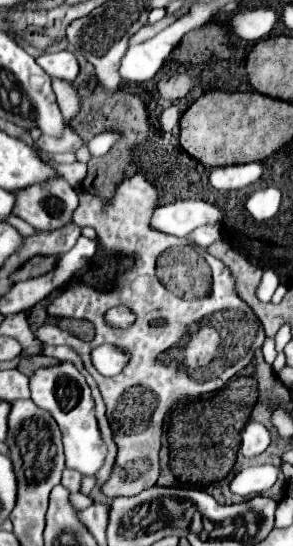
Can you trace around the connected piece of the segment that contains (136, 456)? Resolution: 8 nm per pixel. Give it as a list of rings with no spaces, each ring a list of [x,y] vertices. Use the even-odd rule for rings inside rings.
[[[135,174],[133,178],[129,178],[129,180],[125,180],[125,182],[121,182],[119,186],[117,186],[117,190],[115,190],[115,196],[109,200],[109,230],[105,230],[105,234],[99,234],[99,246],[101,246],[101,254],[95,254],[93,258],[91,258],[91,262],[83,268],[83,270],[79,270],[79,272],[75,272],[75,276],[71,276],[71,280],[67,280],[63,286],[61,286],[61,294],[47,306],[47,312],[49,314],[53,314],[53,316],[69,316],[69,318],[85,318],[85,320],[89,320],[89,322],[93,322],[93,326],[95,326],[95,338],[91,340],[91,342],[85,342],[85,340],[79,340],[79,338],[75,338],[73,334],[69,334],[69,332],[63,332],[63,330],[59,330],[59,328],[53,328],[53,326],[49,326],[49,328],[39,328],[39,330],[35,330],[35,336],[43,342],[43,344],[51,344],[51,346],[57,346],[57,344],[67,344],[67,346],[71,346],[71,348],[75,348],[77,350],[77,354],[83,358],[83,364],[85,364],[85,368],[89,370],[89,374],[95,378],[95,382],[97,382],[97,386],[99,386],[99,390],[101,390],[101,396],[103,396],[103,402],[105,402],[105,408],[107,408],[107,420],[109,420],[109,424],[111,424],[111,430],[113,430],[113,434],[115,434],[115,442],[117,442],[117,458],[115,458],[115,468],[111,470],[111,476],[109,476],[109,480],[105,482],[105,484],[101,484],[101,492],[107,496],[107,498],[117,498],[117,496],[137,496],[139,492],[143,492],[143,490],[147,490],[147,488],[151,488],[155,482],[157,482],[157,478],[159,478],[159,448],[161,448],[161,434],[163,434],[163,418],[167,416],[167,412],[173,408],[173,404],[175,402],[179,402],[181,398],[193,398],[193,396],[201,396],[201,394],[213,393],[219,391],[219,388],[223,388],[225,384],[228,382],[229,378],[233,378],[239,370],[243,370],[249,362],[251,362],[251,358],[253,358],[253,354],[255,354],[255,350],[257,348],[261,348],[263,346],[263,338],[265,338],[265,334],[263,334],[263,326],[261,326],[261,322],[259,322],[259,318],[253,314],[253,310],[237,296],[237,292],[235,292],[235,282],[233,282],[233,276],[231,276],[231,272],[217,260],[217,258],[213,258],[213,256],[209,256],[203,248],[199,248],[197,246],[197,252],[195,252],[195,248],[193,246],[187,246],[189,242],[185,240],[185,238],[175,238],[175,236],[169,236],[169,234],[163,234],[163,232],[157,232],[157,230],[153,230],[151,226],[149,226],[149,218],[151,218],[151,214],[153,214],[153,210],[155,210],[155,206],[157,206],[157,200],[159,200],[159,192],[157,192],[157,188],[147,180],[147,176],[145,174]],[[109,256],[117,256],[117,258],[121,258],[121,256],[125,256],[125,258],[131,258],[133,260],[133,266],[129,268],[129,270],[125,270],[125,272],[121,272],[121,274],[115,274],[113,276],[113,280],[111,280],[111,290],[97,290],[93,284],[89,284],[89,282],[85,282],[83,280],[83,276],[89,272],[89,270],[95,270],[97,268],[97,262],[99,260],[103,260],[103,258],[109,258]],[[161,256],[161,262],[159,262],[159,272],[161,272],[161,280],[167,284],[167,288],[171,288],[171,292],[159,282],[159,278],[155,276],[155,262],[157,262],[157,258]],[[211,282],[211,292],[207,294],[207,296],[203,296],[203,300],[183,300],[183,298],[179,298],[179,296],[197,296],[199,292],[203,294],[203,290],[207,288],[207,284]],[[113,306],[125,306],[125,308],[129,308],[133,314],[137,314],[137,320],[135,320],[135,324],[131,326],[131,328],[127,328],[127,330],[119,330],[119,328],[111,328],[111,326],[107,326],[105,324],[105,314],[107,314],[107,310],[109,308],[113,308]],[[157,318],[161,318],[161,320],[165,320],[167,324],[165,326],[151,326],[151,320],[157,320]],[[101,344],[113,344],[113,346],[117,346],[117,348],[121,348],[123,352],[127,352],[129,354],[129,362],[127,362],[127,366],[121,370],[121,374],[117,374],[117,376],[111,376],[111,378],[107,378],[107,376],[103,376],[103,374],[99,374],[97,370],[95,370],[95,366],[93,366],[93,362],[91,362],[91,350],[93,348],[97,348],[97,346],[101,346]],[[133,386],[139,386],[139,400],[121,400],[121,396],[123,396],[123,392],[125,390],[129,390],[129,388],[133,388]]]

